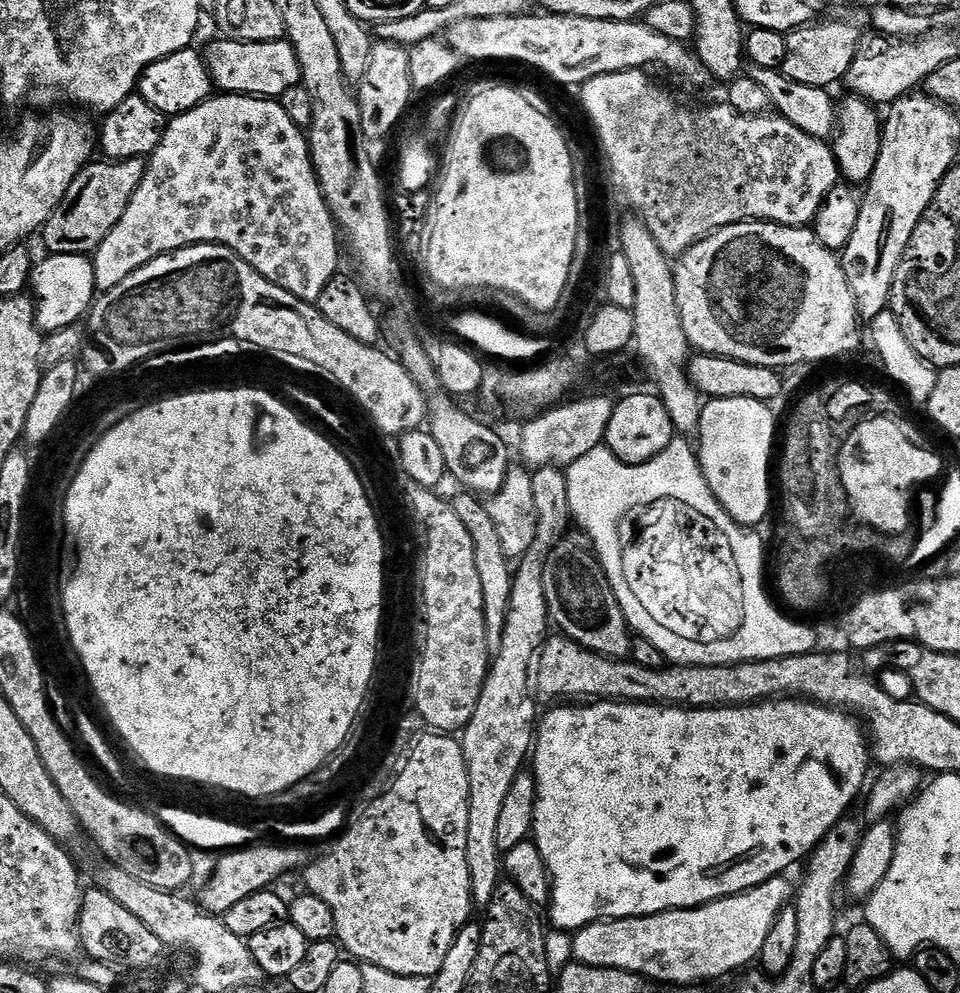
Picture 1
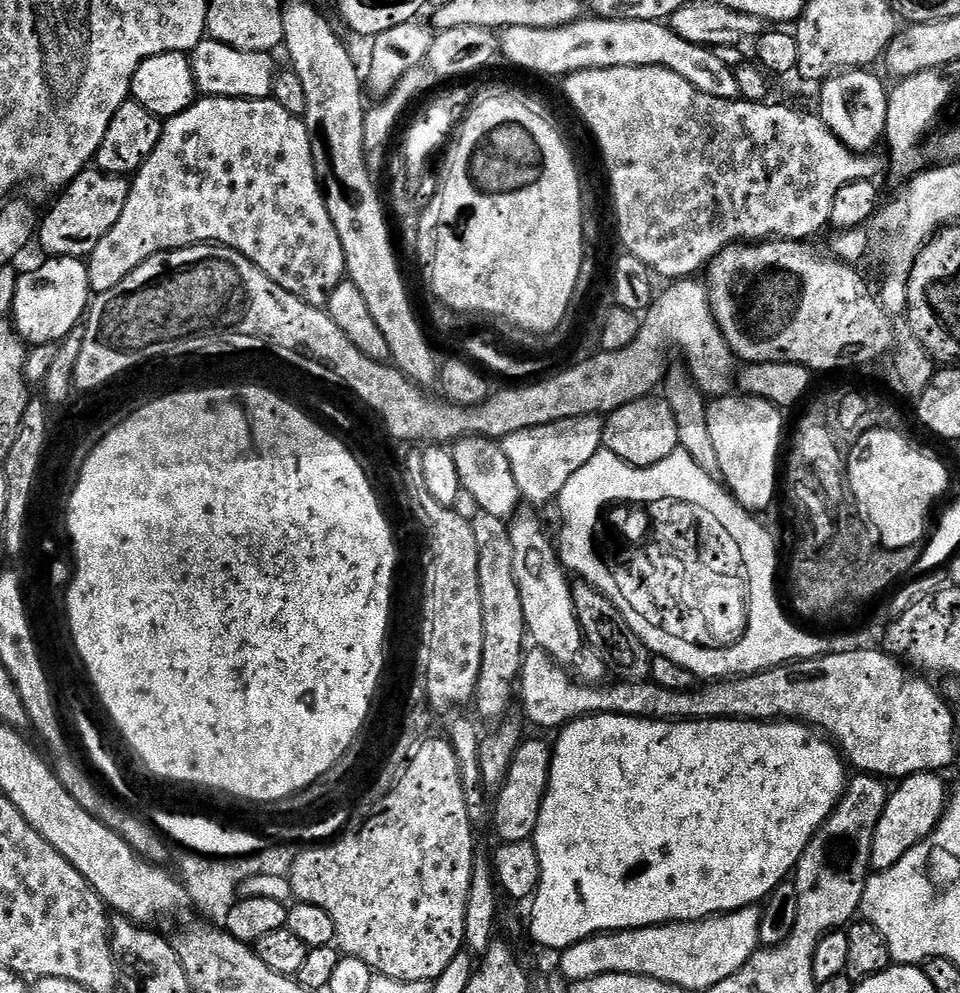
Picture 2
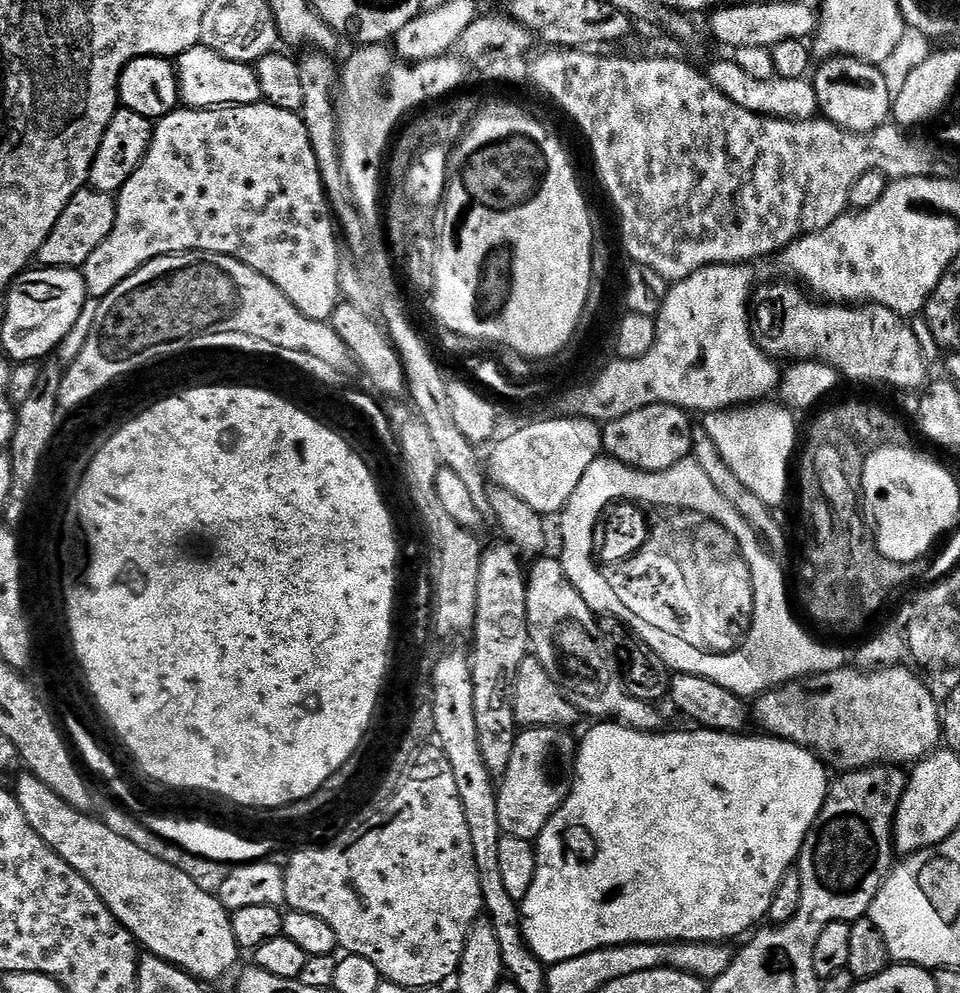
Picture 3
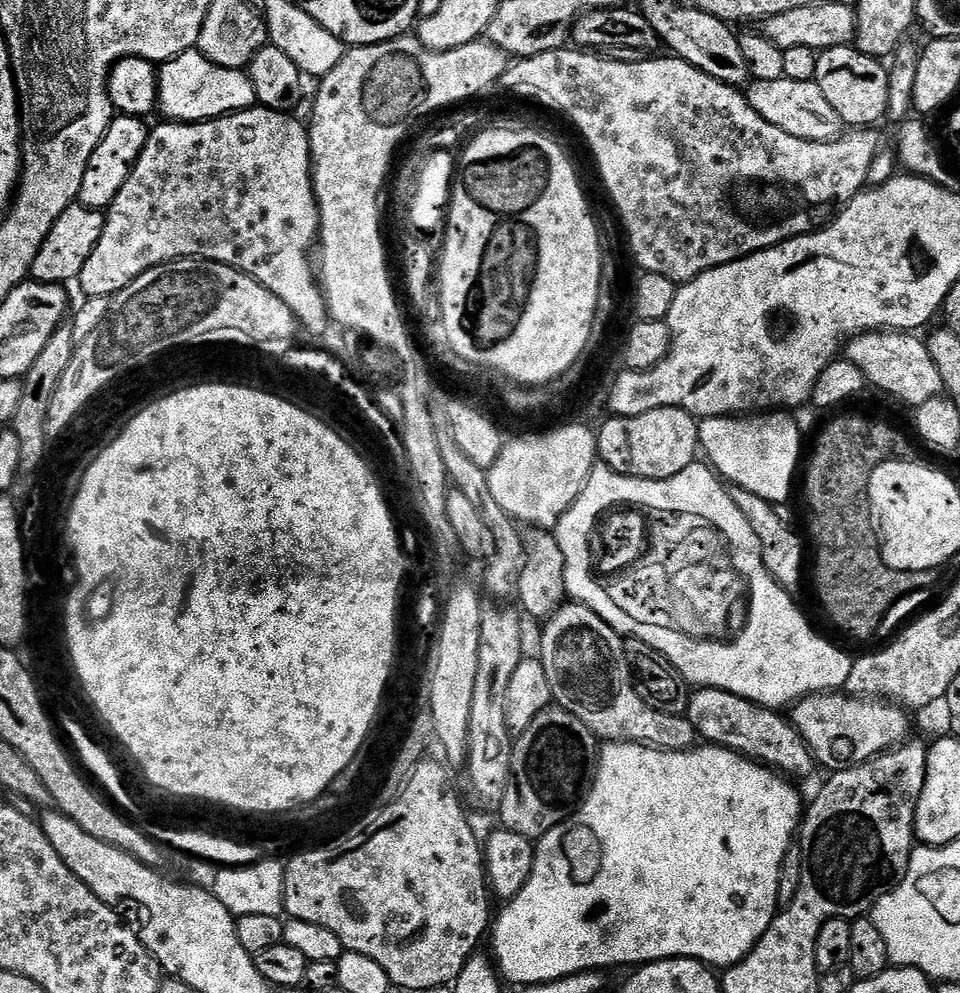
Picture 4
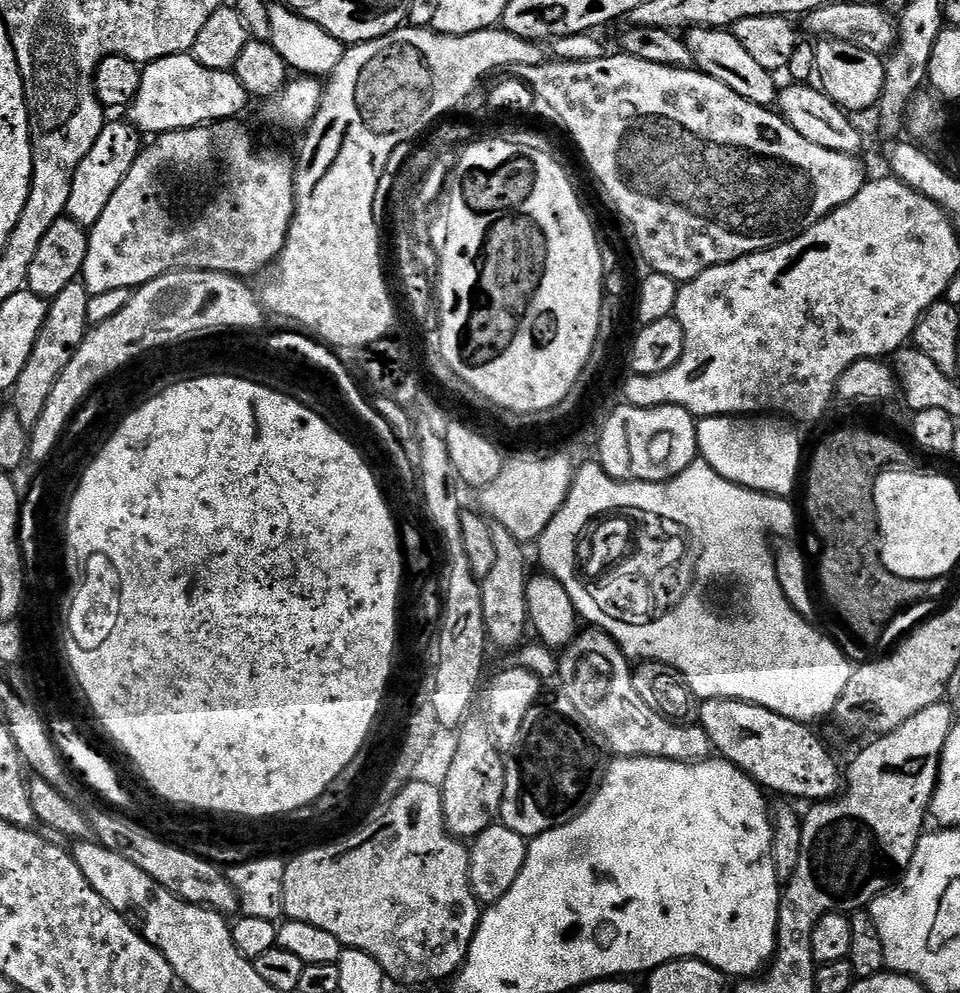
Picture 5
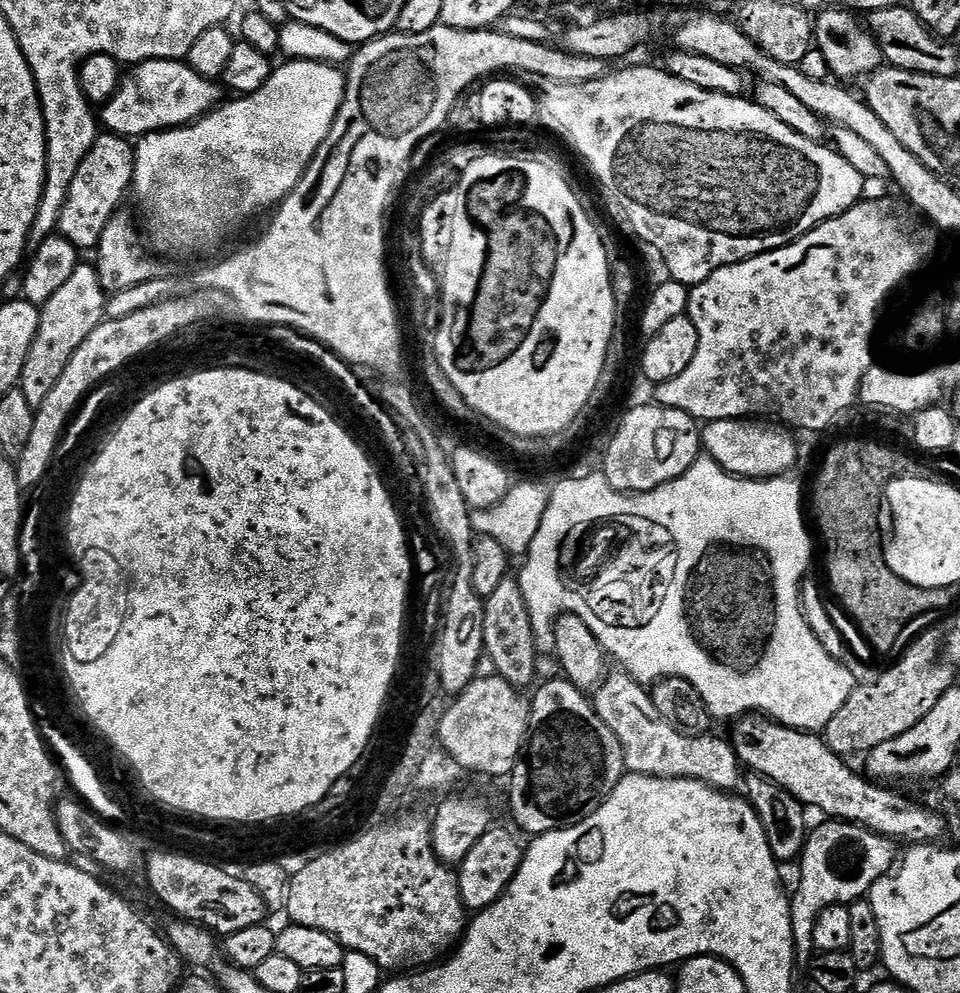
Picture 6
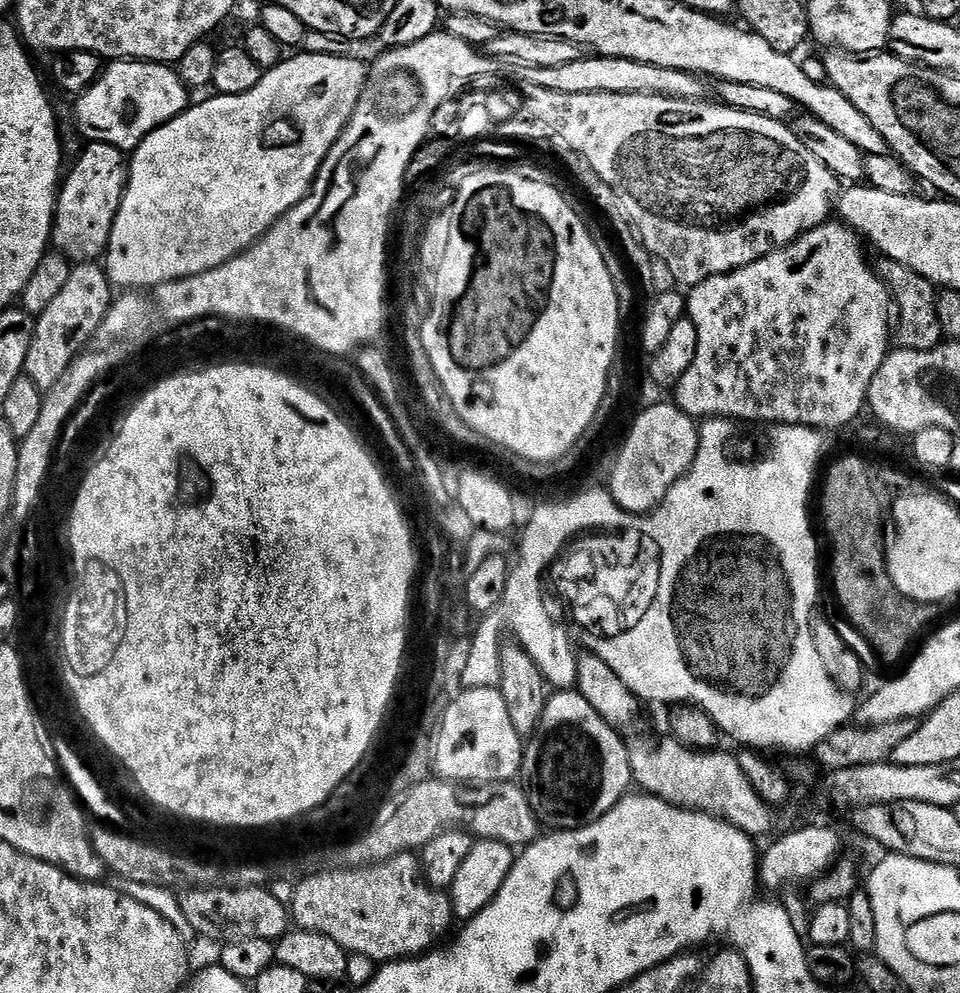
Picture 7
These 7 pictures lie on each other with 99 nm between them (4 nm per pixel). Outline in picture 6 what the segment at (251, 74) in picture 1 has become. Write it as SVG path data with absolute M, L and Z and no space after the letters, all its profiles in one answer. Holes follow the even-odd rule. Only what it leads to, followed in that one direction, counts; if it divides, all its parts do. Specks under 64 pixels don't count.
M145 60L129 72L132 73L121 79L120 87L102 108L103 127L105 124L108 127L105 129L117 136L139 138L149 132L191 124L211 112L222 100L221 85L196 73L184 60Z

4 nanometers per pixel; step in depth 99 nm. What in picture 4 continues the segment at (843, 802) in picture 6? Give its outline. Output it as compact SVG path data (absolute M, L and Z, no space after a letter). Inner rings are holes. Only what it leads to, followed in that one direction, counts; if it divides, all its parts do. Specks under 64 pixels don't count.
M697 687L688 697L688 710L686 713L689 722L694 726L697 737L701 741L718 748L729 748L739 756L747 756L765 768L771 768L788 778L808 776L814 769L812 751L806 746L804 739L798 734L791 719L784 720L779 711L766 708L763 704L755 704L752 700L742 698L738 694L730 694L721 688Z

